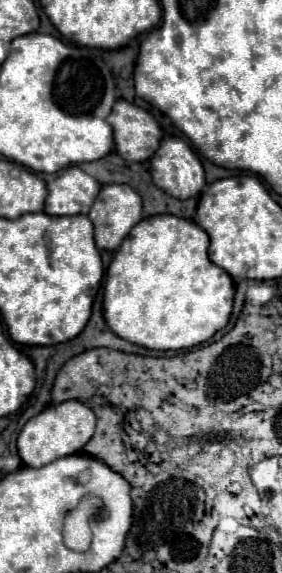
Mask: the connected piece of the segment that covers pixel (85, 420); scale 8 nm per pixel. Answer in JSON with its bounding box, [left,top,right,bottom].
[18,400,96,468]

